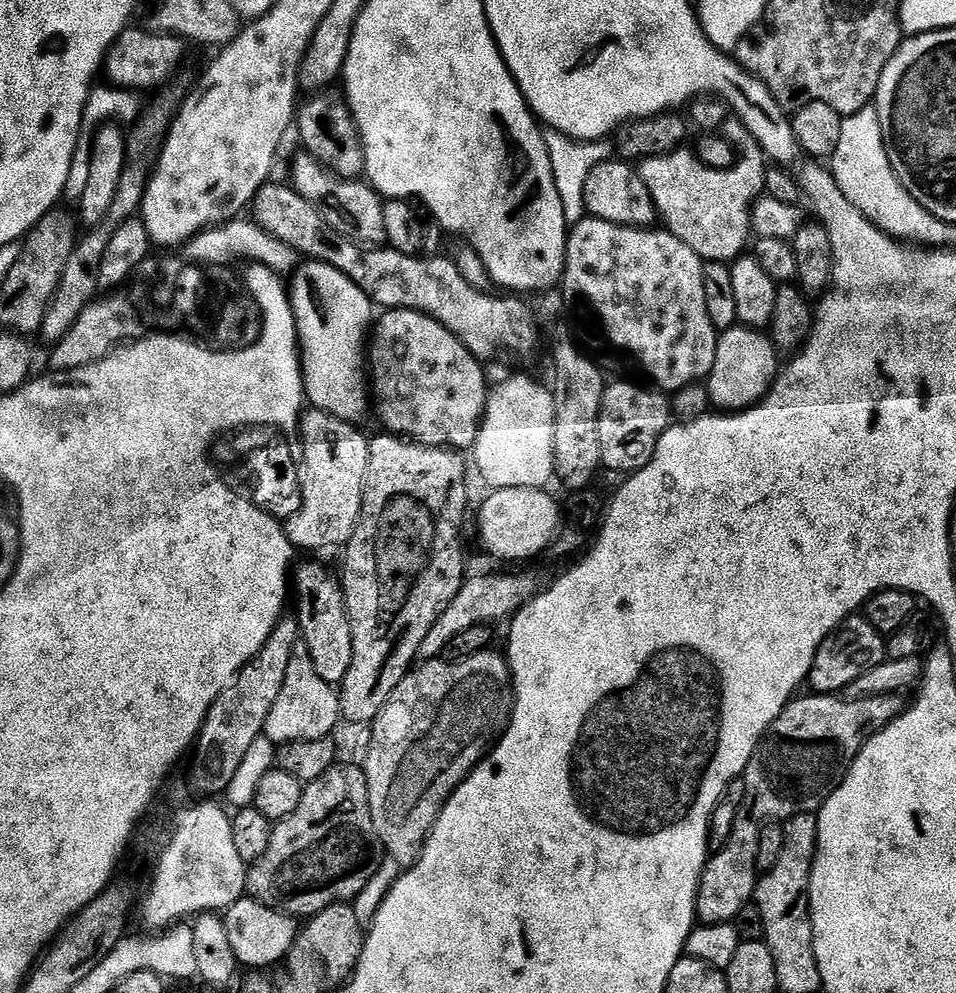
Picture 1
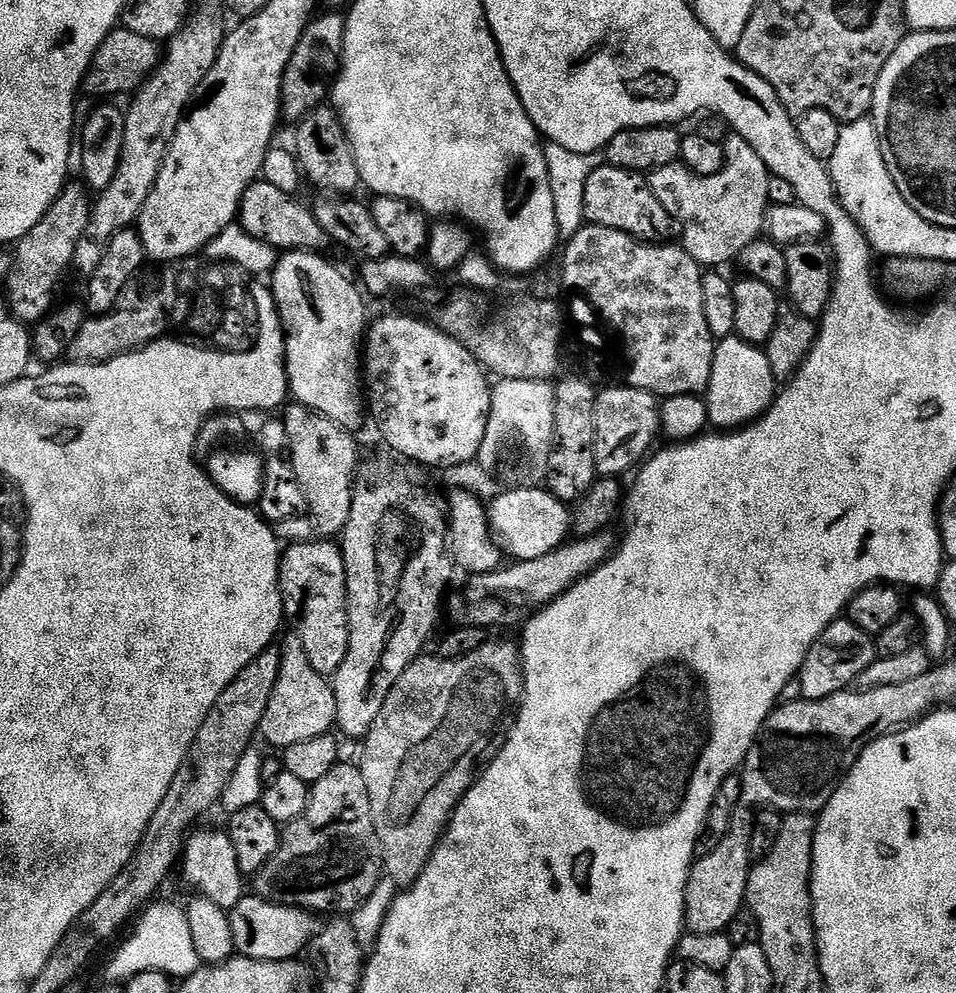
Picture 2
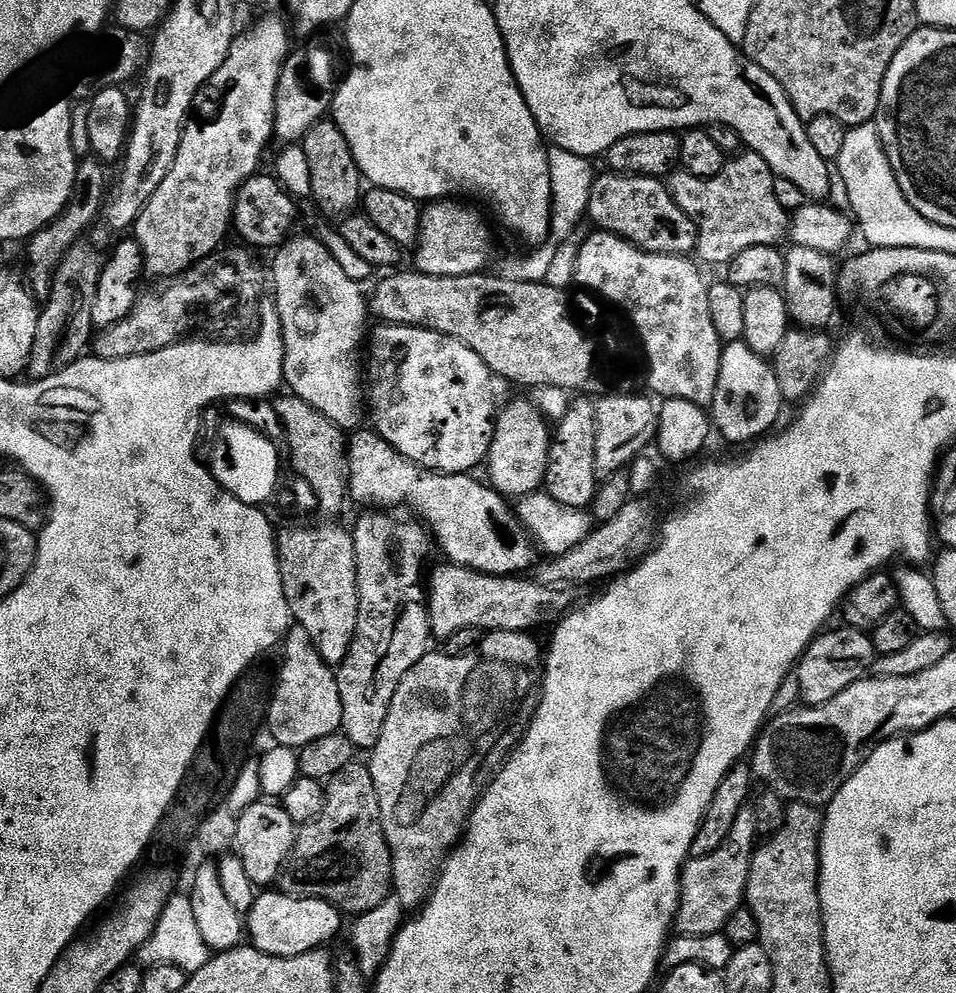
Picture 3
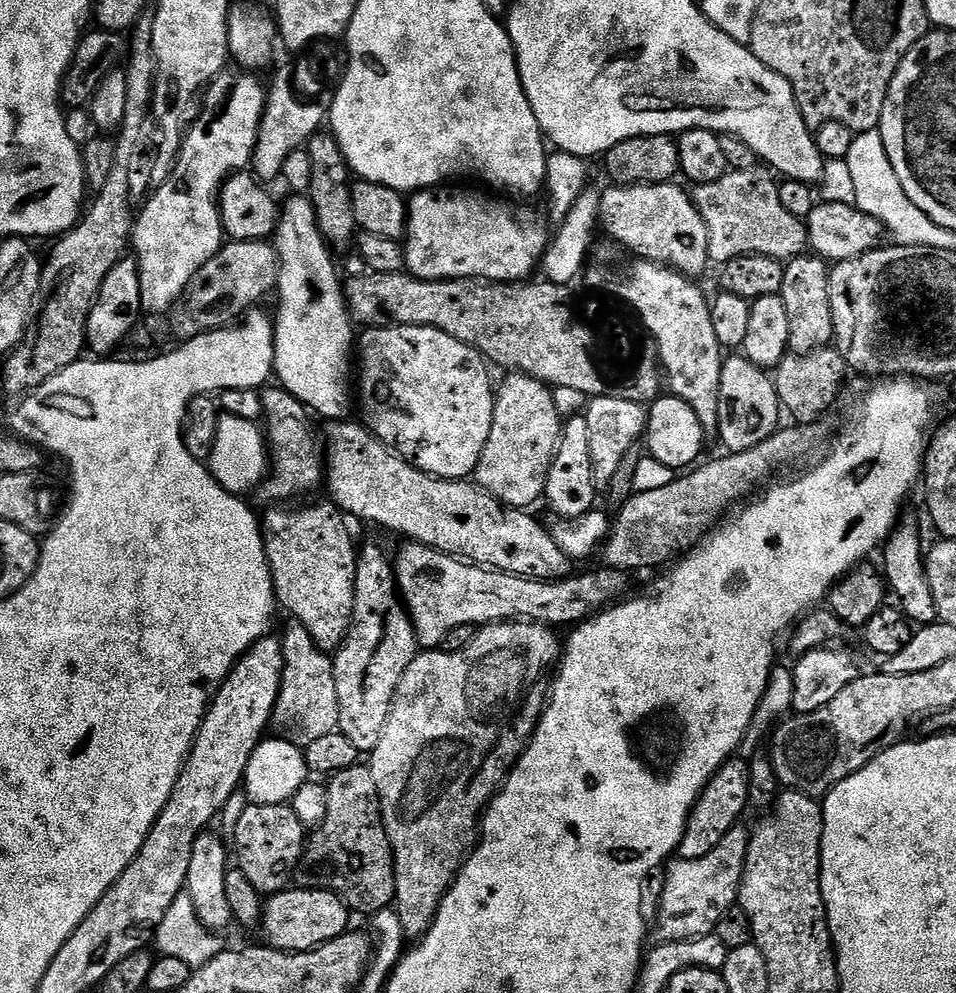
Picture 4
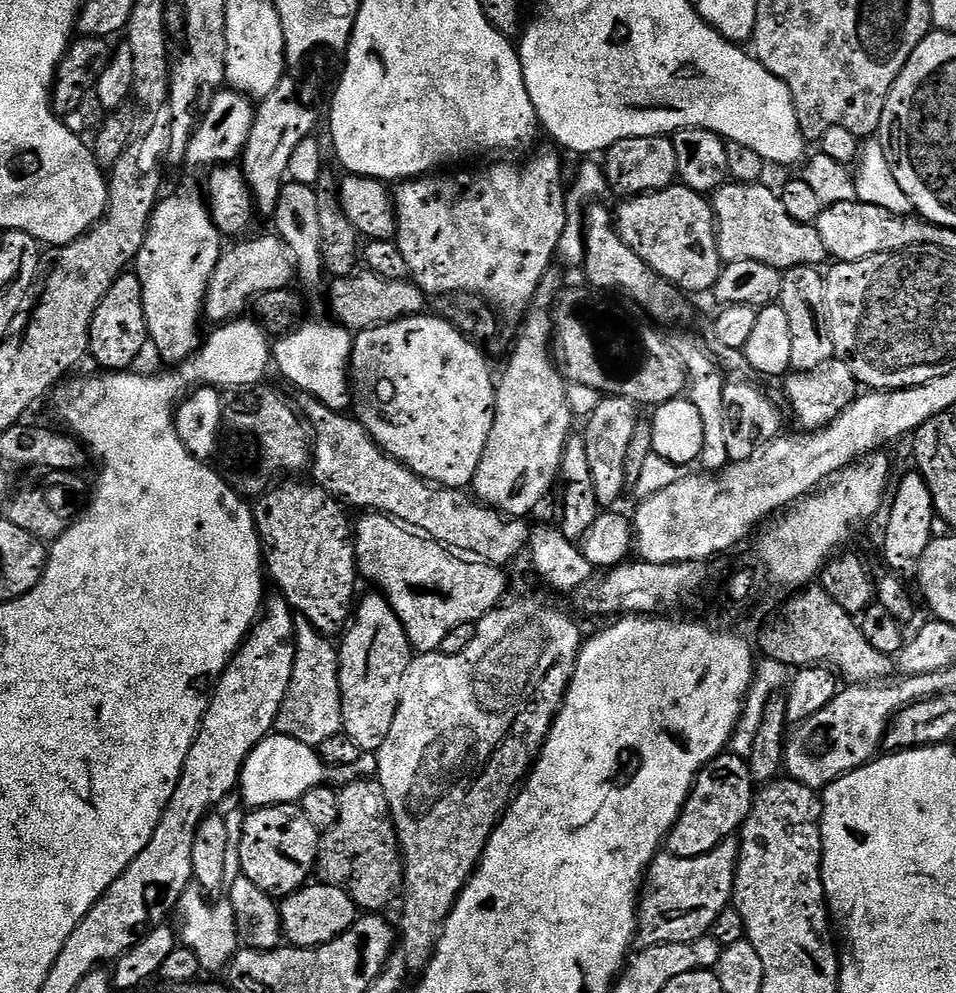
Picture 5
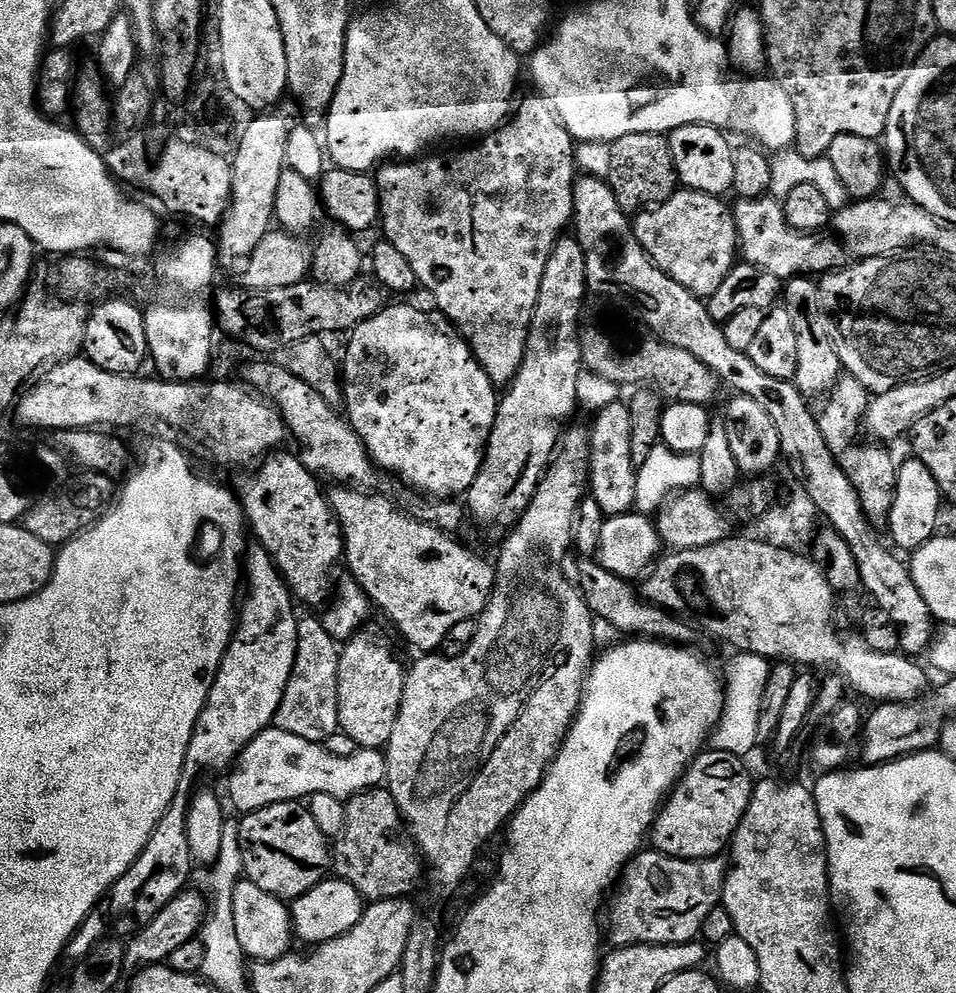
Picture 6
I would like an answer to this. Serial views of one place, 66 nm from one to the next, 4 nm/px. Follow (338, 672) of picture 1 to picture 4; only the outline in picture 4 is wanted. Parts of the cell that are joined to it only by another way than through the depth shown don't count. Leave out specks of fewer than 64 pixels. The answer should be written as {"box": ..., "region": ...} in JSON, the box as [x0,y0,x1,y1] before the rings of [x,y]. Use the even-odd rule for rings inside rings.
{"box":[262,502,358,654],"region":[[[325,502],[325,504],[312,504],[309,508],[288,507],[292,506],[269,507],[272,509],[262,516],[264,549],[272,571],[272,581],[276,587],[276,598],[279,607],[283,611],[285,608],[291,619],[297,620],[299,624],[306,626],[306,630],[310,630],[310,638],[320,647],[320,651],[332,654],[343,646],[346,634],[352,625],[358,544],[352,541],[352,532],[348,529],[349,521],[345,513],[335,504]]]}

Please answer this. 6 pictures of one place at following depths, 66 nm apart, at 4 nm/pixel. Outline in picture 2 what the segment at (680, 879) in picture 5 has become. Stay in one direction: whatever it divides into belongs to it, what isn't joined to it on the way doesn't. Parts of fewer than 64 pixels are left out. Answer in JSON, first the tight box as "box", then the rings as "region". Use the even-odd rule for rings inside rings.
{"box":[684,814,754,934],"region":[[[738,814],[732,819],[732,825],[726,834],[726,838],[722,838],[722,842],[718,842],[718,846],[709,856],[700,856],[693,863],[692,872],[688,875],[688,889],[684,903],[684,923],[687,931],[694,934],[724,932],[740,909],[745,907],[748,898],[748,876],[752,872],[754,863],[752,854],[748,851],[751,837],[752,824],[749,821],[744,821],[743,815]]]}

